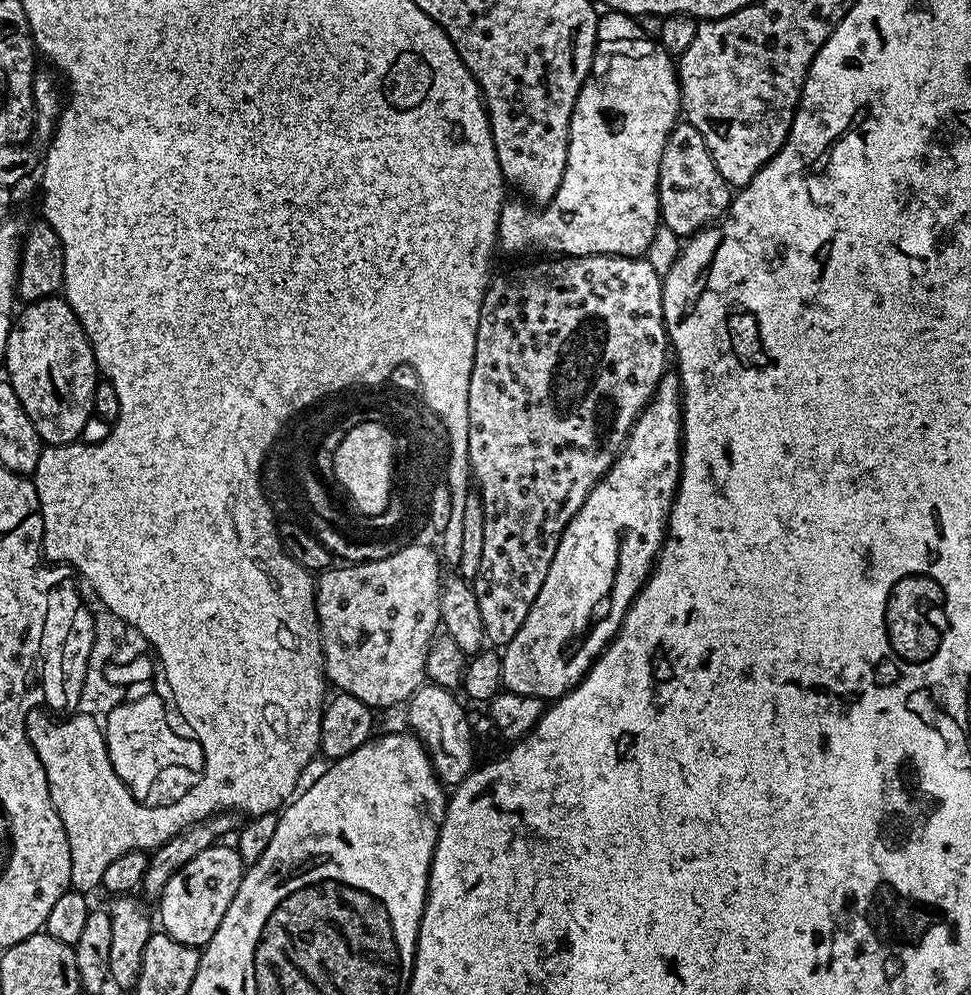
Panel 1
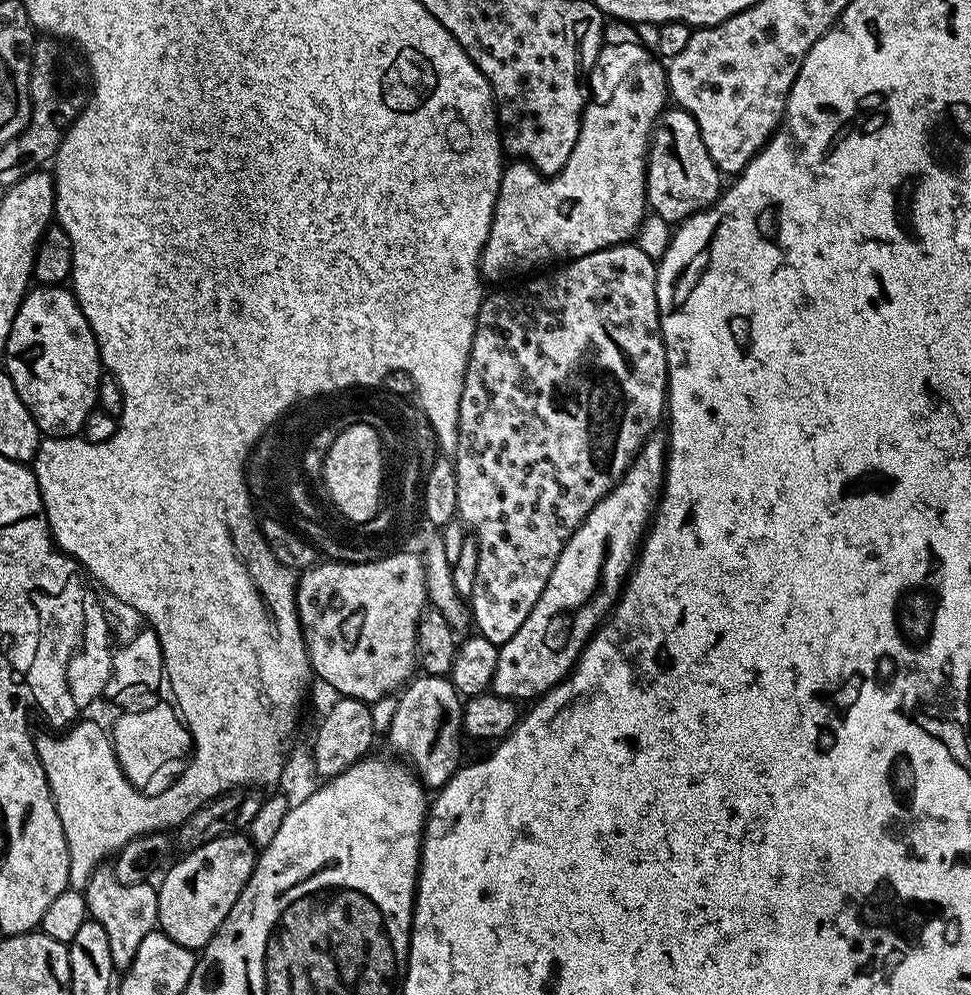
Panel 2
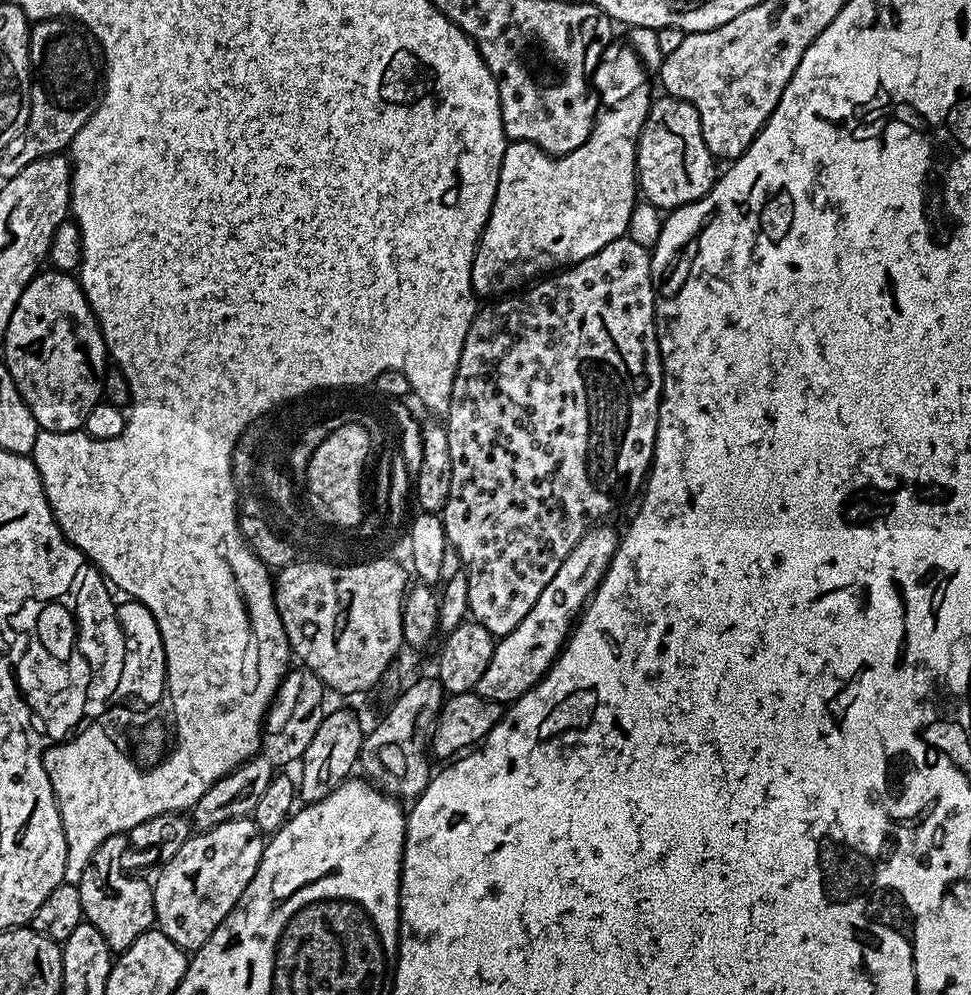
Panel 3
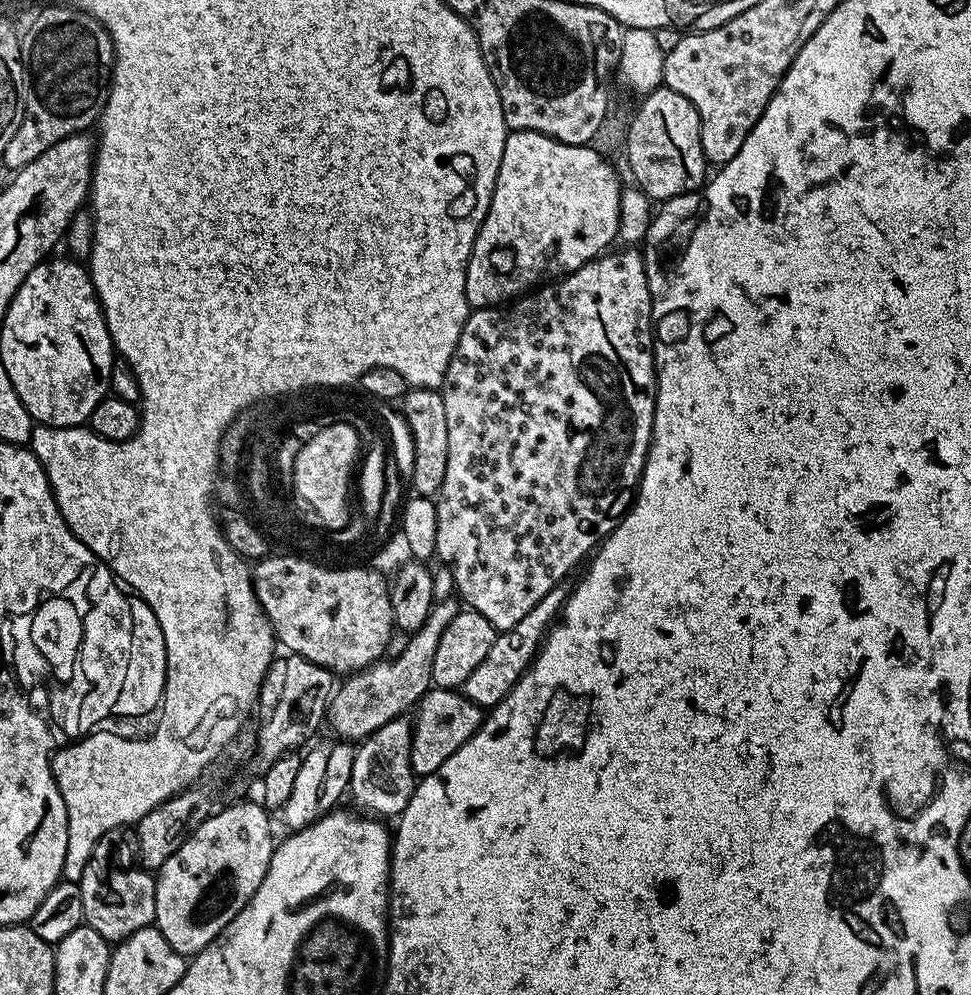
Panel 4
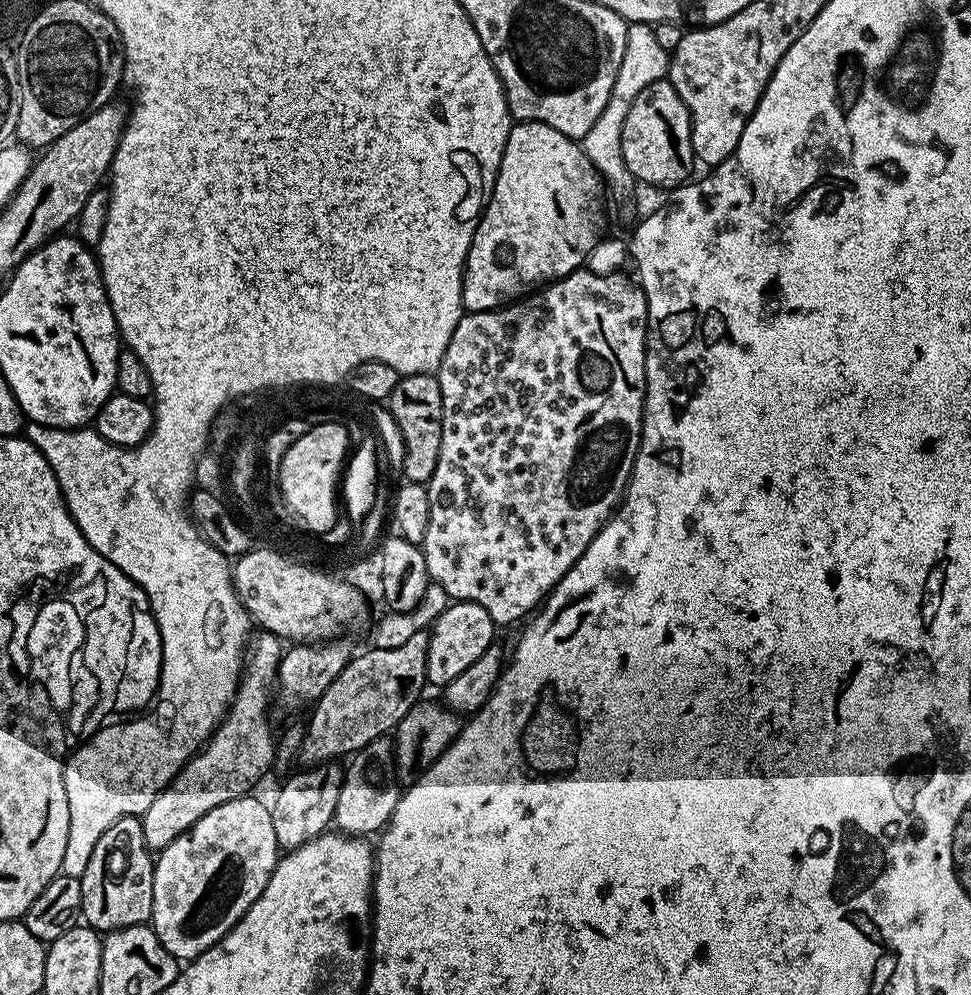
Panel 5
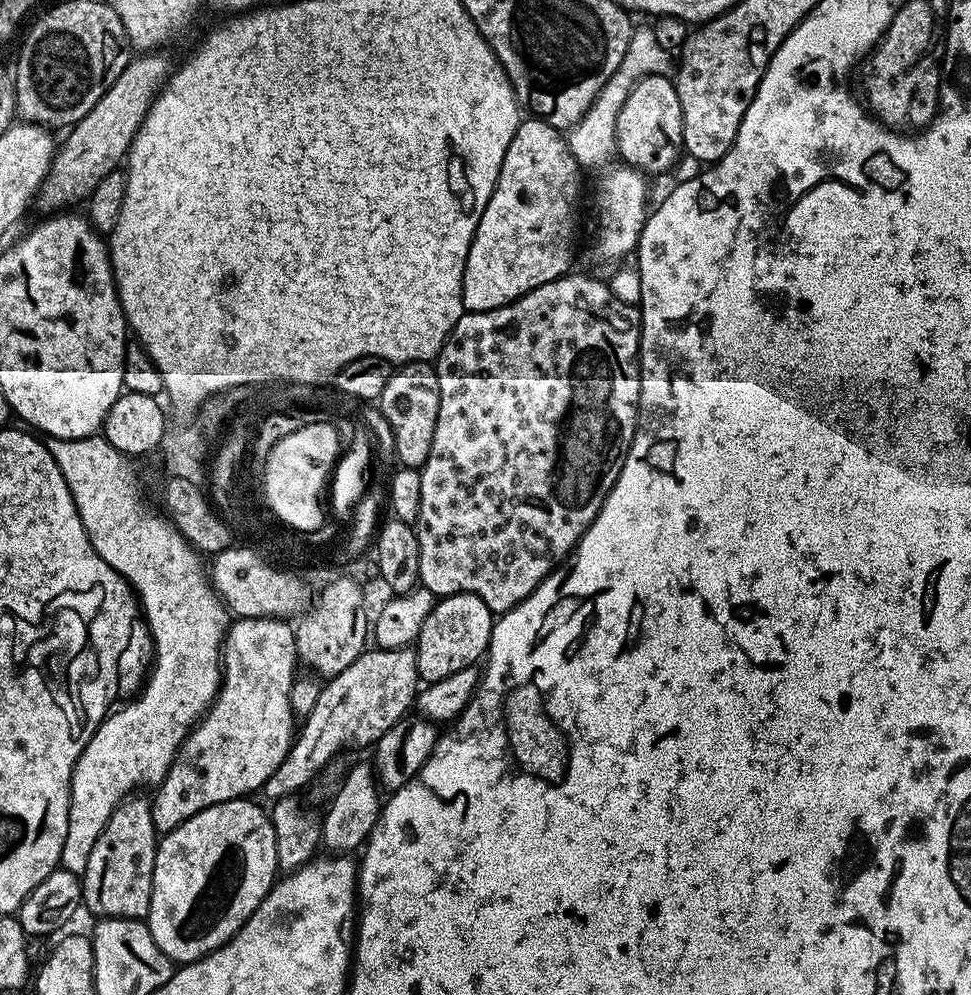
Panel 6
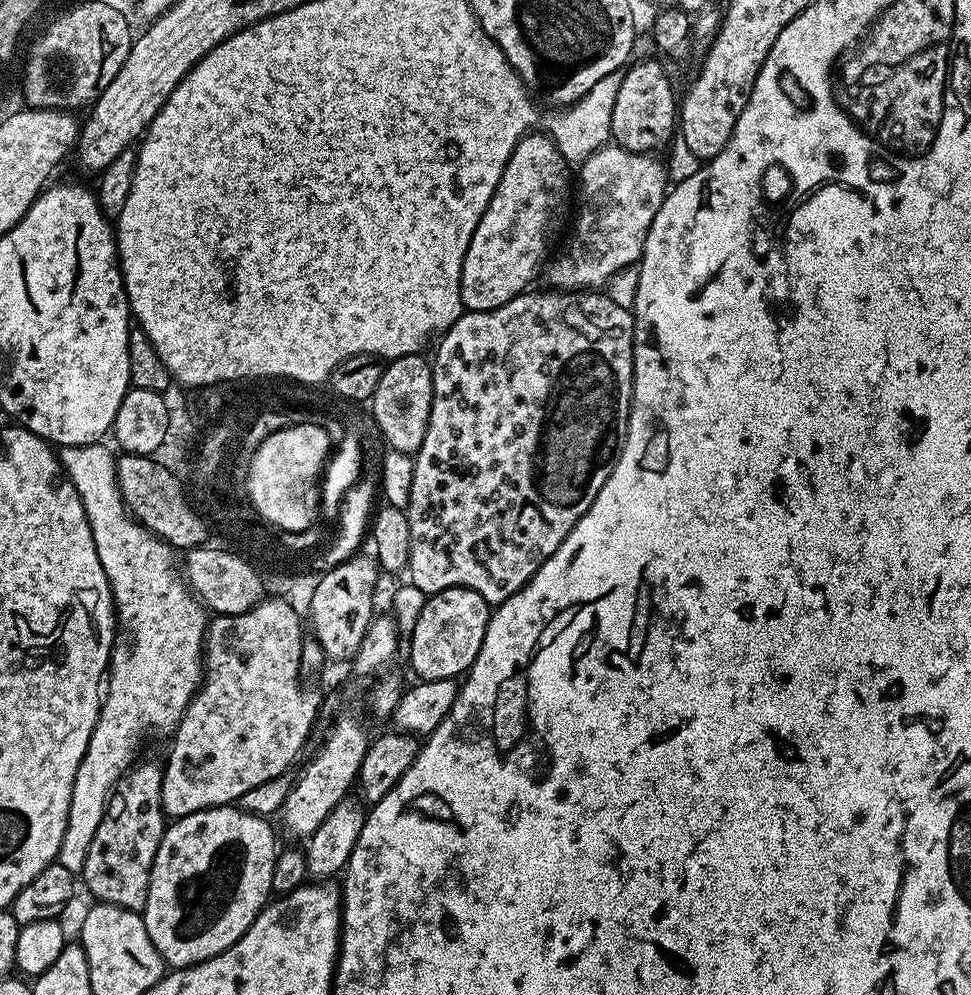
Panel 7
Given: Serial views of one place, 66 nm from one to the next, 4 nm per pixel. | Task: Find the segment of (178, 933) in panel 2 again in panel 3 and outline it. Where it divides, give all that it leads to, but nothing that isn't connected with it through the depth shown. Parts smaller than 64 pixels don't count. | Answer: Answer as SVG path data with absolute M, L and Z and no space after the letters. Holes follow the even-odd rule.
M252 818L227 820L205 832L189 836L186 843L172 858L162 864L160 877L154 880L152 893L156 907L156 924L179 948L200 948L234 910L238 898L250 886L250 878L262 862L265 833Z

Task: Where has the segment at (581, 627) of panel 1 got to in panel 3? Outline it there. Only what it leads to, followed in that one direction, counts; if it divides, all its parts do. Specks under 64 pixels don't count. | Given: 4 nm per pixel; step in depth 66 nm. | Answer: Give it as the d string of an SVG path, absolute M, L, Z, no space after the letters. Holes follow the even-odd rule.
M604 527L591 528L580 539L578 546L574 546L574 550L566 554L566 562L558 566L558 574L550 578L546 590L538 594L538 602L534 602L530 614L526 614L526 618L522 618L522 622L518 622L518 626L510 634L496 640L490 666L486 666L486 671L482 673L482 678L478 678L474 689L482 698L490 698L501 706L507 706L547 676L549 666L555 662L569 638L574 621L596 593L596 588L606 574L608 563L616 552L618 532Z

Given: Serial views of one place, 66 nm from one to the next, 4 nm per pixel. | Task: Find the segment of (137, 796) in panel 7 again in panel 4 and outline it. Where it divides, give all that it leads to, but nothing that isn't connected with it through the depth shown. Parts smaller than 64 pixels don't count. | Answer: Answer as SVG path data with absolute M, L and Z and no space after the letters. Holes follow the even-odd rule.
M127 827L102 834L78 882L82 890L84 923L98 930L98 934L110 942L130 938L130 934L151 928L156 923L156 876L128 865L132 860L132 850L134 836Z

